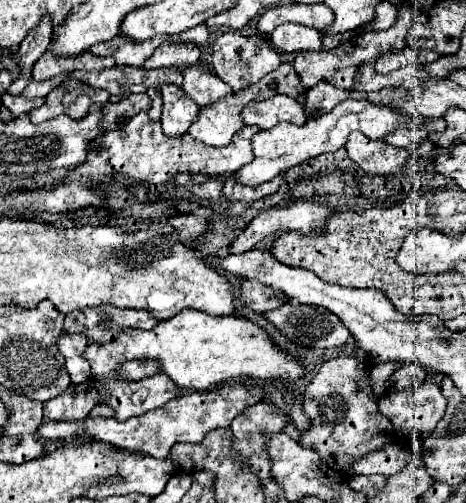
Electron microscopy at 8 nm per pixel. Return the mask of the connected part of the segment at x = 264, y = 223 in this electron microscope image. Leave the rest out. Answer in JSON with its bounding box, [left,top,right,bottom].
[228,202,330,254]

